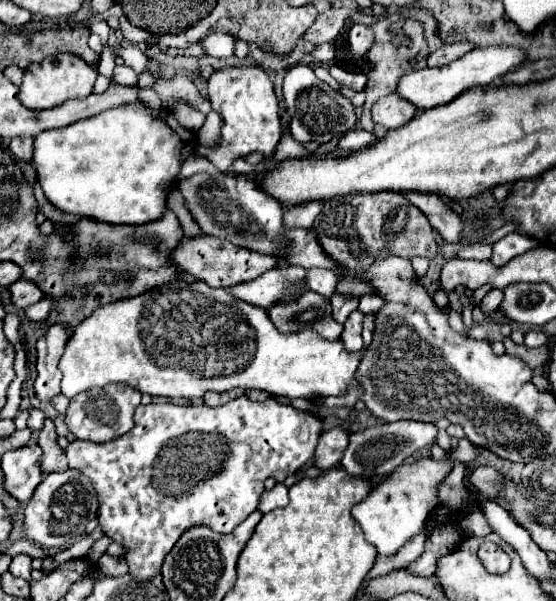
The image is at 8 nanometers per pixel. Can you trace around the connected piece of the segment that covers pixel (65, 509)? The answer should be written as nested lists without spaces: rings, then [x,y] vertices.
[[[76,469],[56,471],[44,477],[36,487],[32,499],[24,509],[24,531],[26,539],[34,541],[40,547],[68,547],[72,545],[86,527],[86,521],[96,519],[98,497],[92,487],[92,481]]]

